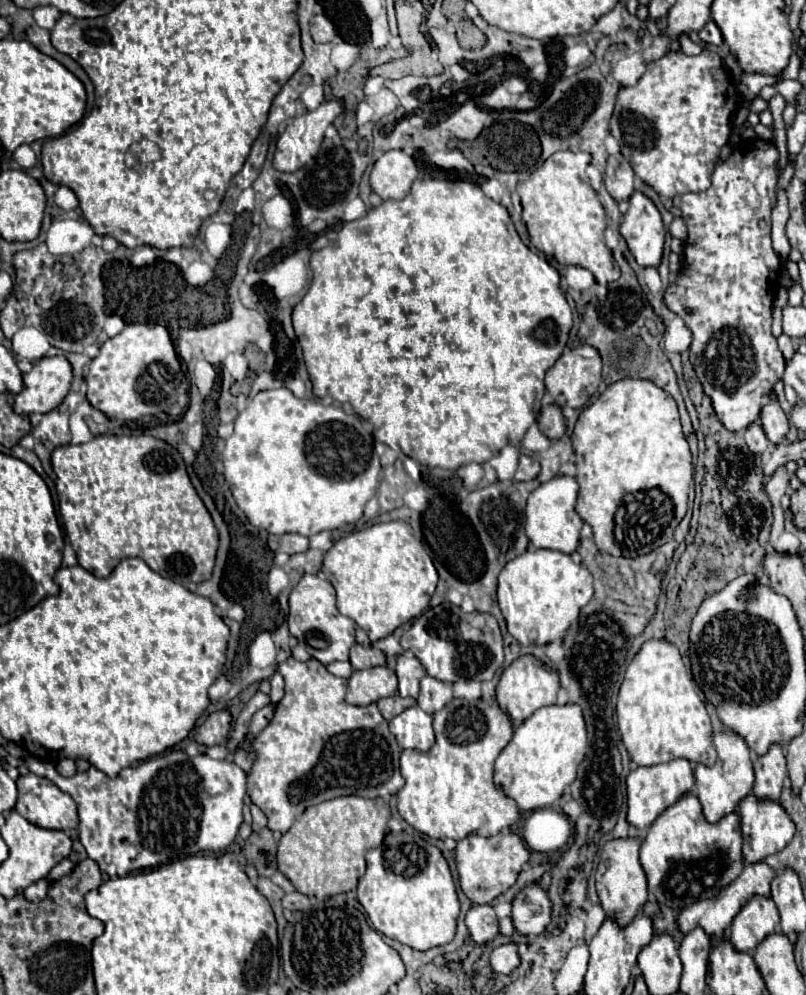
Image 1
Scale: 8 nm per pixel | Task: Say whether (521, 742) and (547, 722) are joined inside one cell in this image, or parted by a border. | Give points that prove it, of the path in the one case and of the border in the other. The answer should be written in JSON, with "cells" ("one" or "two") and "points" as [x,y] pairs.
{"cells":"one","points":[[536,735]]}

